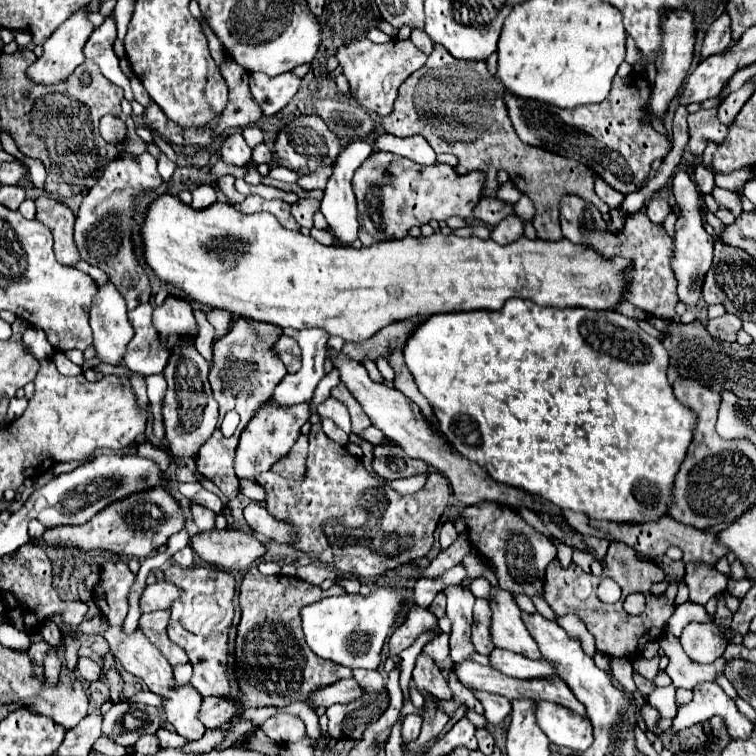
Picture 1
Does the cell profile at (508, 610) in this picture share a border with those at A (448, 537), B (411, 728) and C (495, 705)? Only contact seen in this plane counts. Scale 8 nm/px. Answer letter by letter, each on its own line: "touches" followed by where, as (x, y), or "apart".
A: apart
B: apart
C: apart

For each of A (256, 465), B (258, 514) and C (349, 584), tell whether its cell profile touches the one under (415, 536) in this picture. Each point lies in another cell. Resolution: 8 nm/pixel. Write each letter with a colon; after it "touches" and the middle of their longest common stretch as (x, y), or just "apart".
A: touches (259, 474)
B: touches (283, 521)
C: touches (349, 574)

